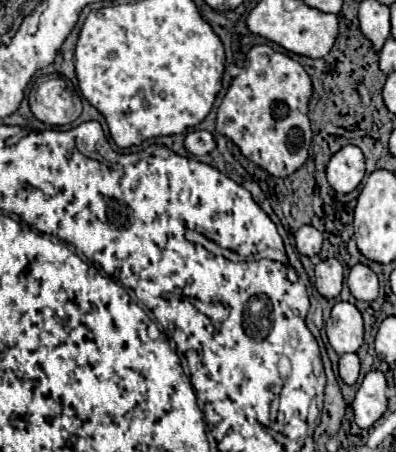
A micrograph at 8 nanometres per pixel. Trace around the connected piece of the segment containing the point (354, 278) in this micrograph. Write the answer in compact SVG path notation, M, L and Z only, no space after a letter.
M355 265L347 277L347 285L349 285L349 291L355 299L359 301L373 301L377 299L377 293L379 293L379 281L377 281L377 275L365 267L365 265Z

